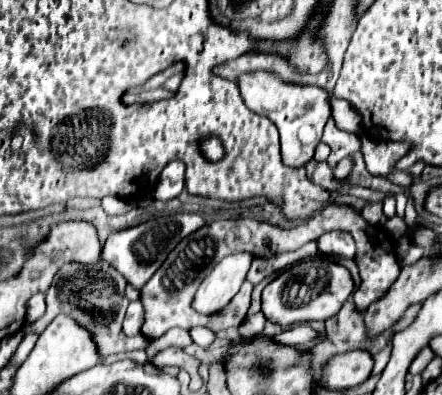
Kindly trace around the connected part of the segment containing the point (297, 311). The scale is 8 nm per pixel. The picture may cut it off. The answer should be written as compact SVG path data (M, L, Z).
M311 260L299 262L287 270L283 270L271 284L263 290L263 314L267 320L277 322L281 326L289 326L295 322L311 322L311 320L329 320L335 316L343 302L353 292L353 280L347 268L337 266L327 260Z

